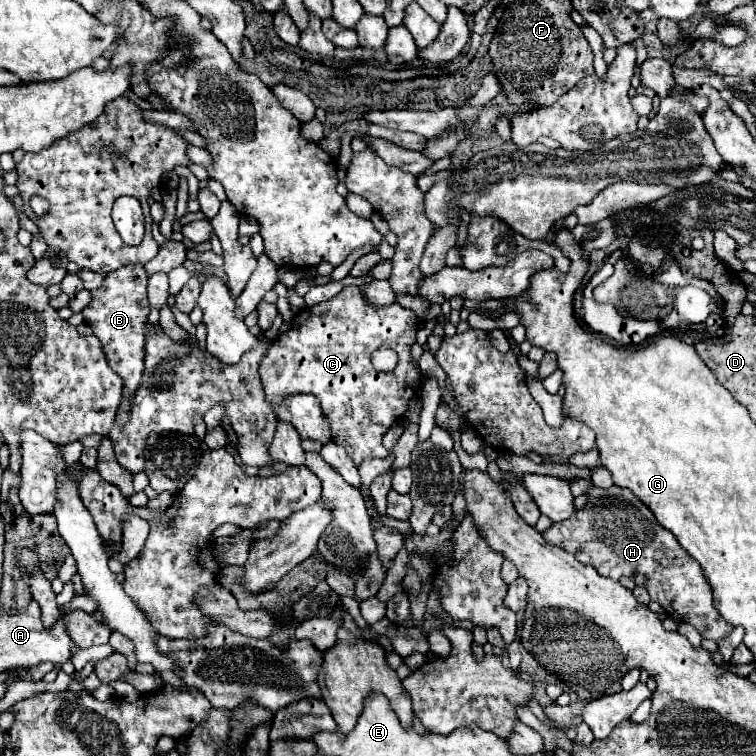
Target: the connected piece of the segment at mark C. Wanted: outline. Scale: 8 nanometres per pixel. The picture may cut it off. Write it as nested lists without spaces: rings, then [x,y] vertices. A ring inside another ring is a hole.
[[[356,286],[344,288],[334,300],[300,310],[292,320],[292,328],[270,344],[268,354],[262,358],[260,364],[266,400],[278,402],[286,394],[310,392],[320,400],[320,408],[332,428],[332,440],[344,446],[344,450],[356,464],[366,458],[386,458],[388,450],[382,446],[382,436],[388,432],[390,426],[404,418],[410,398],[416,396],[416,388],[420,388],[422,384],[422,374],[410,360],[410,346],[416,342],[416,330],[416,314],[412,310],[402,308],[400,304],[378,308],[368,304]],[[382,346],[392,348],[400,356],[400,364],[392,372],[378,372],[370,362],[372,352]]]

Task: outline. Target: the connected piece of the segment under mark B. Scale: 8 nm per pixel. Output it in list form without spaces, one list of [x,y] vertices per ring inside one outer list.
[[[126,264],[116,268],[104,278],[102,286],[92,292],[92,302],[82,310],[86,324],[102,344],[110,368],[114,368],[114,372],[122,378],[122,402],[116,412],[116,420],[126,420],[126,404],[130,404],[130,396],[134,396],[134,388],[138,388],[142,378],[146,324],[150,314],[146,282],[148,274],[144,264]]]

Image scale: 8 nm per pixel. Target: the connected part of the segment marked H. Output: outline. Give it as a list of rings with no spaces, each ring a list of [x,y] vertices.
[[[592,486],[584,494],[588,502],[582,510],[564,522],[552,524],[542,534],[548,544],[570,552],[578,562],[592,566],[604,578],[632,578],[636,586],[648,590],[650,598],[656,600],[672,620],[692,624],[702,638],[718,642],[734,630],[714,608],[710,584],[706,584],[698,562],[694,562],[678,540],[656,522],[644,502],[620,486],[610,486],[606,490]]]

